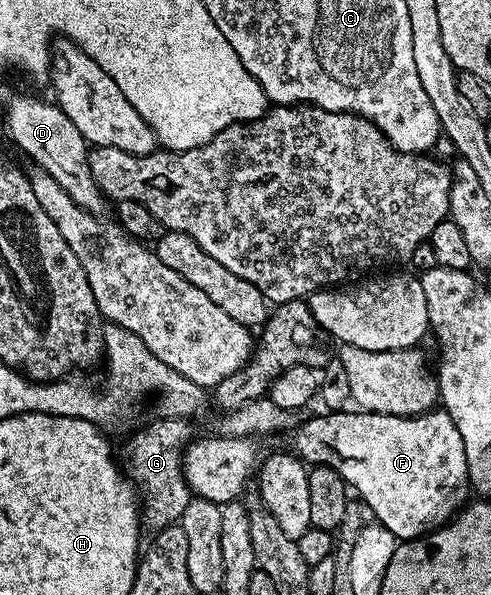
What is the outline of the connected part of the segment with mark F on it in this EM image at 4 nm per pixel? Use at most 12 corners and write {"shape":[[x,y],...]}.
{"shape":[[349,409],[295,432],[399,540],[472,494],[446,410]]}

